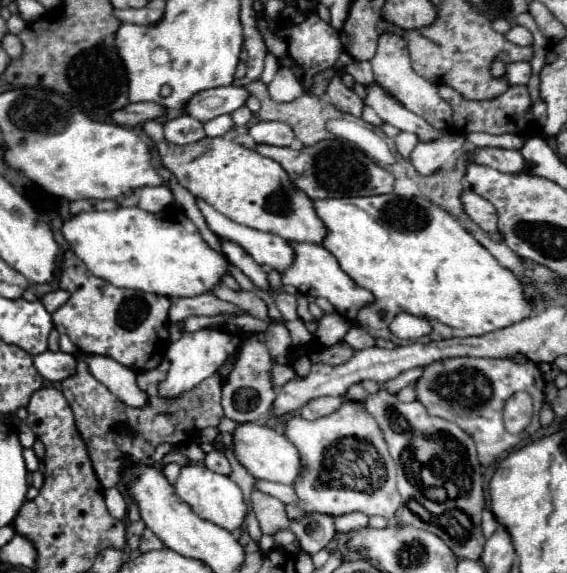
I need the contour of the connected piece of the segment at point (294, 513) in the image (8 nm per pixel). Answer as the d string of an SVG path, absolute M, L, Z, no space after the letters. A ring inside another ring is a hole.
M344 402L336 412L318 420L292 416L286 422L284 436L300 452L300 478L294 482L298 502L288 504L290 520L300 520L306 514L342 516L362 512L366 516L384 516L394 520L402 498L396 490L396 468L388 452L386 440L378 422L364 410L360 402Z

